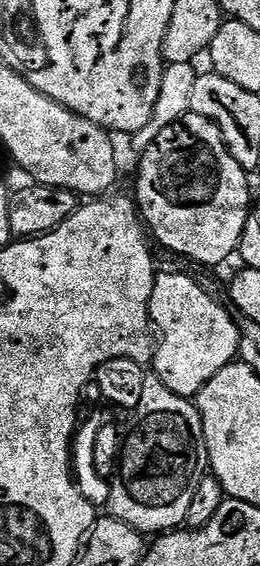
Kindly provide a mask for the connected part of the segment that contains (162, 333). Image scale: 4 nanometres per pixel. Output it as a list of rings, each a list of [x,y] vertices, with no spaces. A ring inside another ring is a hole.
[[[185,272],[156,273],[149,303],[149,319],[157,335],[151,368],[167,390],[196,397],[219,370],[234,363],[239,330],[237,320],[229,317],[230,309],[226,308],[195,277]]]

